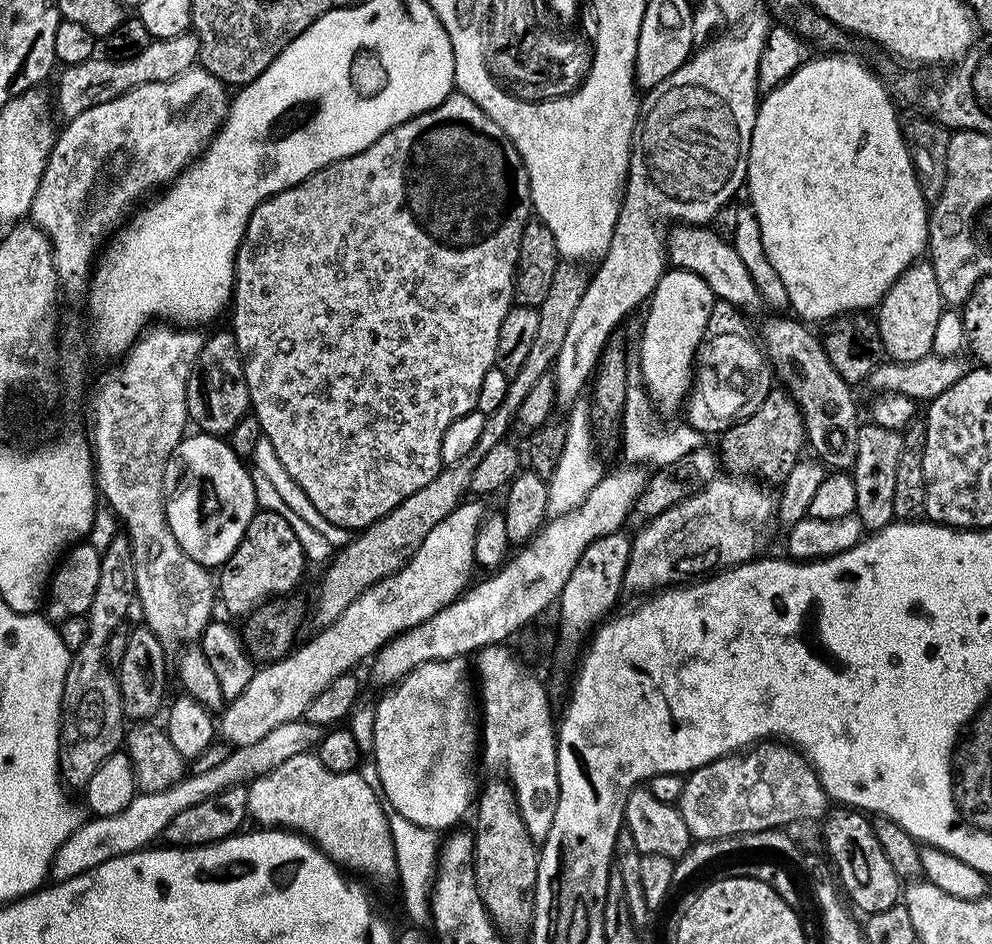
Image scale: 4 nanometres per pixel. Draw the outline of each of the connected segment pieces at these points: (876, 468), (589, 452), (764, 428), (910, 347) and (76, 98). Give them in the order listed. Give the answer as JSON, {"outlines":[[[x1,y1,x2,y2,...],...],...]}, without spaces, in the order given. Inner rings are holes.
{"outlines":[[[871,422,861,423,858,430,858,454,850,470,856,491,855,515,859,516,865,529,879,530,893,523,894,482,897,481,899,454,903,446,903,435,886,426]],[[581,398,575,401,567,412,568,420,566,419,564,424,562,454,558,458,558,466,554,466,551,476,547,477,549,517,560,516,582,506,587,495,594,490,594,486,606,473,605,466,600,465,600,460,596,457,596,440,592,437,593,413,590,411,589,401]],[[787,390,779,391,769,391,764,401,758,406,758,410,754,410,754,414,750,414,746,419,722,432,719,437,721,439,719,451,722,453,723,467,729,473,755,474,757,477,765,476,765,478,760,477,765,481,780,482,788,473,790,461,795,462,801,459,806,448,804,419,799,405,792,398,792,393],[784,452,788,452,789,460]],[[927,259,917,260,889,286,874,312,876,325,882,334,885,357,897,364,906,364,929,355,934,346,934,330,938,326,938,318,942,318,945,310,944,299,938,290,938,278,934,278,934,266]],[[185,34,165,40,153,40,150,46,146,46,146,50,142,50,142,54,134,54,134,58,129,60,93,58,81,64,69,64,63,69,64,73,56,84,55,111,57,108,64,118,71,118,90,110,90,106,110,102,143,84,178,78,178,74,197,63,199,55,200,44,195,35]]]}

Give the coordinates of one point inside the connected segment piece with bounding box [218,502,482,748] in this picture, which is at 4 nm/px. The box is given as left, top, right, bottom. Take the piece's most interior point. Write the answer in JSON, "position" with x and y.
{"position":[436,575]}

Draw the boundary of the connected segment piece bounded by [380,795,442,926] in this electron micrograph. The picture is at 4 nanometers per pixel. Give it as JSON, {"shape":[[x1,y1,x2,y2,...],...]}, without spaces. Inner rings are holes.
{"shape":[[380,796,380,805,386,814,386,822,390,826,390,838,394,842,396,855,396,880,400,884,400,896,404,899,404,908,413,925,424,926,432,918,432,889,440,863,441,837,429,828,410,822,410,818,402,818,394,810,390,798]]}

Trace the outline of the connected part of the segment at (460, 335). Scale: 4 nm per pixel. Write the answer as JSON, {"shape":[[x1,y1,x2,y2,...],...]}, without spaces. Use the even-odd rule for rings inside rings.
{"shape":[[453,91,452,95,445,98,436,108,431,108,428,112,418,114,414,118,394,126,386,134,382,134,382,138,378,138,378,142,366,146,366,150,341,160,335,160,333,164,328,164,322,170,310,174,302,182,274,194,269,200,258,205,254,214,250,214,250,222,246,226,240,249,236,255,236,286,232,289,230,301,230,313,232,312,230,328,236,337,235,351,244,359,244,377,252,399,250,408,258,418,263,439,271,442,274,446,274,454,278,454,282,466,286,466,290,478,294,478,294,482,298,482,298,486,302,486,302,490,306,490,306,498,310,498,310,502,314,502,314,506,318,506,318,514,324,515,326,522,334,522,334,526,342,526,349,530,363,530,390,510,394,510,394,506,398,506,403,500,410,498,410,494,414,494,414,490,422,490,422,486,429,484,440,472,442,467,440,451,446,430,454,420,476,411,478,390,482,387,482,378,486,378,486,370,496,367,498,330,502,326,502,318,506,318,506,314,514,306,512,284,516,281,520,239,522,230,532,215,530,182,526,174,526,166,522,162,514,142,510,142,510,138,502,130,502,126,498,126,498,122,494,122,494,118,490,118,490,114,486,114,486,110,482,110,474,102,470,102,470,98,466,98,458,91]]}

